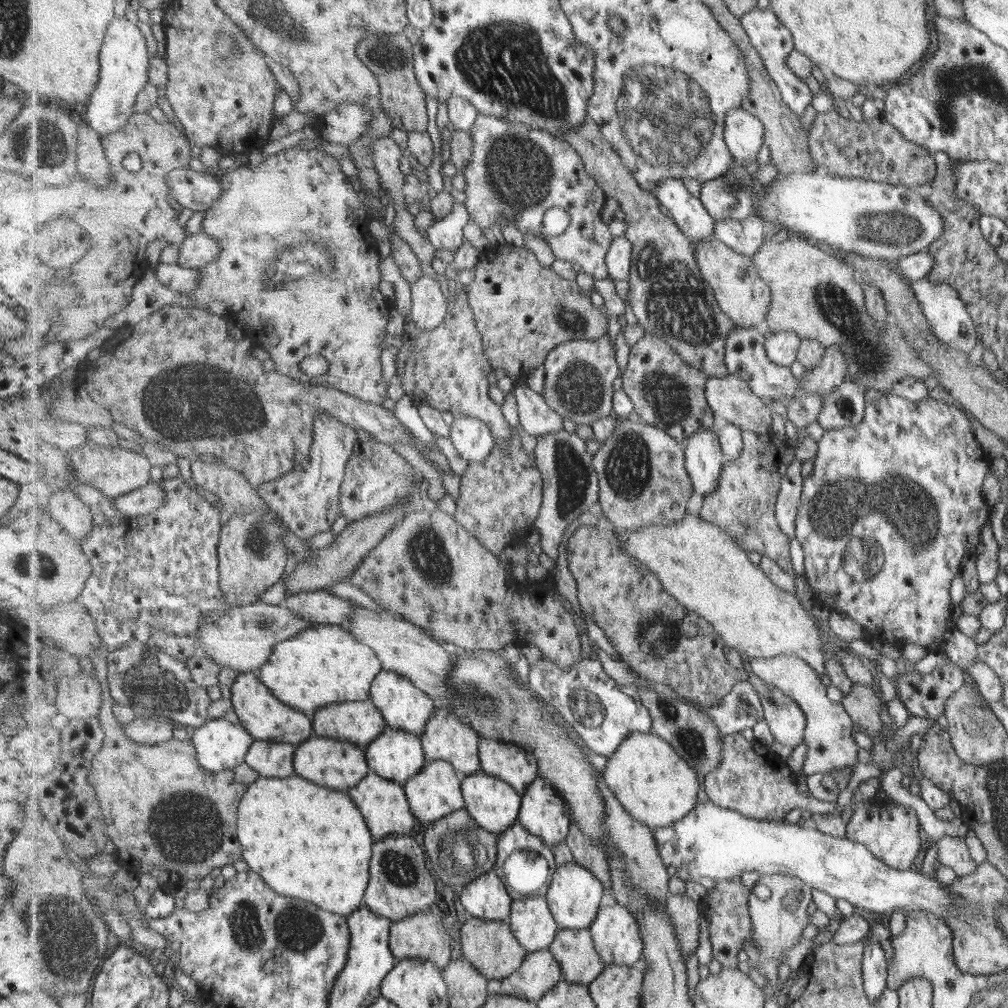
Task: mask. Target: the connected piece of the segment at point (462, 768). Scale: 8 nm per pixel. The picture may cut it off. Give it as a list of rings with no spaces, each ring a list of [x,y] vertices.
[[[437,704],[437,711],[431,715],[427,729],[423,733],[422,745],[429,762],[434,760],[448,760],[456,768],[462,777],[471,776],[482,770],[480,760],[481,736],[477,729],[473,729],[469,723],[461,721],[448,706]]]

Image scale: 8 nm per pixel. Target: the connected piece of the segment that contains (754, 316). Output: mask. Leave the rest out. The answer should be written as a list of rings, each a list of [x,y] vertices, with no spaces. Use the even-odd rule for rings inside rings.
[[[715,237],[707,242],[695,242],[693,248],[704,279],[712,285],[721,310],[731,317],[734,324],[752,328],[767,322],[767,312],[773,300],[772,288],[760,275],[753,258],[738,253]]]

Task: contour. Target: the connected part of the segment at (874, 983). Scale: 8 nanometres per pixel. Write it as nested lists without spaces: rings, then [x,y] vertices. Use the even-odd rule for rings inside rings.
[[[872,932],[866,936],[863,956],[864,989],[871,1002],[886,986],[886,964],[883,950]]]

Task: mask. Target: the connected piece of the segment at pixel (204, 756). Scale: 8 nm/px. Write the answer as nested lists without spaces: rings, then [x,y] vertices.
[[[222,718],[205,721],[192,736],[199,764],[211,772],[235,768],[246,762],[249,749],[256,738],[242,724]]]

